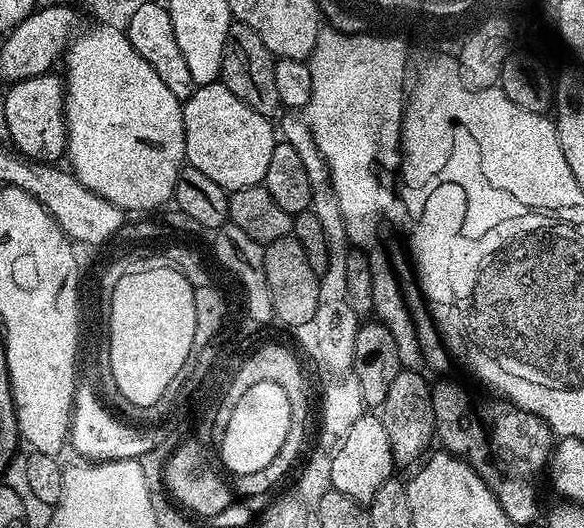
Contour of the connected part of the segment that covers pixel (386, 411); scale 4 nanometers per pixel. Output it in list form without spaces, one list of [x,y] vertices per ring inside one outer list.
[[[403,369],[396,381],[392,381],[388,397],[384,397],[380,418],[388,432],[388,442],[392,445],[394,461],[399,468],[413,468],[431,450],[430,442],[435,442],[433,396],[431,380],[426,380],[418,369]]]

